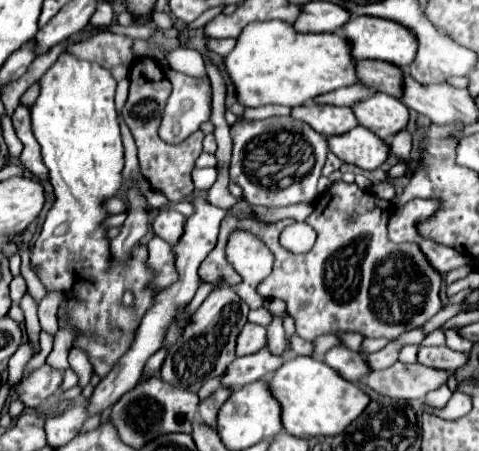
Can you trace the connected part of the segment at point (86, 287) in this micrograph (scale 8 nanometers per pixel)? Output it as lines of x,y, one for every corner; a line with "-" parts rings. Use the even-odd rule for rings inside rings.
62,52
38,84
40,94
30,106
30,122
42,146
44,164
50,170
56,202
32,248
32,266
40,266
38,276
48,290
60,288
66,292
60,312
66,312
70,322
82,332
74,346
88,352
98,376
106,376
118,362
118,356
130,348
138,320
142,320
152,296
158,292
146,286
154,276
146,268
146,246
138,244
132,260
118,264
110,258
106,228
102,228
102,220
108,216
102,202
120,190
124,168
124,146
114,108
116,80
100,64
-
126,290
134,292
136,304
132,308
120,302

